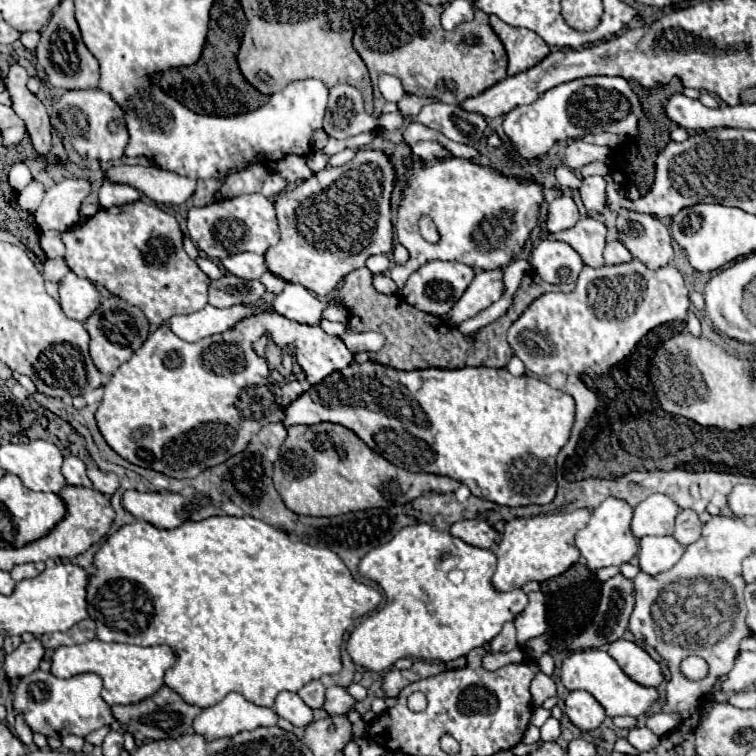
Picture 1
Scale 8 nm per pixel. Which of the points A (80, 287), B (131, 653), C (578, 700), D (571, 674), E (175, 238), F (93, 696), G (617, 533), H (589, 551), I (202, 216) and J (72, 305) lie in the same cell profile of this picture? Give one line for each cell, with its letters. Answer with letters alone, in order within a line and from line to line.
A J
B
C
D
E
F
G H
I

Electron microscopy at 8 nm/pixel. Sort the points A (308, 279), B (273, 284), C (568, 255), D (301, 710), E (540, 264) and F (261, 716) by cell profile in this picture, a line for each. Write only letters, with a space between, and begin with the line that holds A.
A
B
C E
D
F

